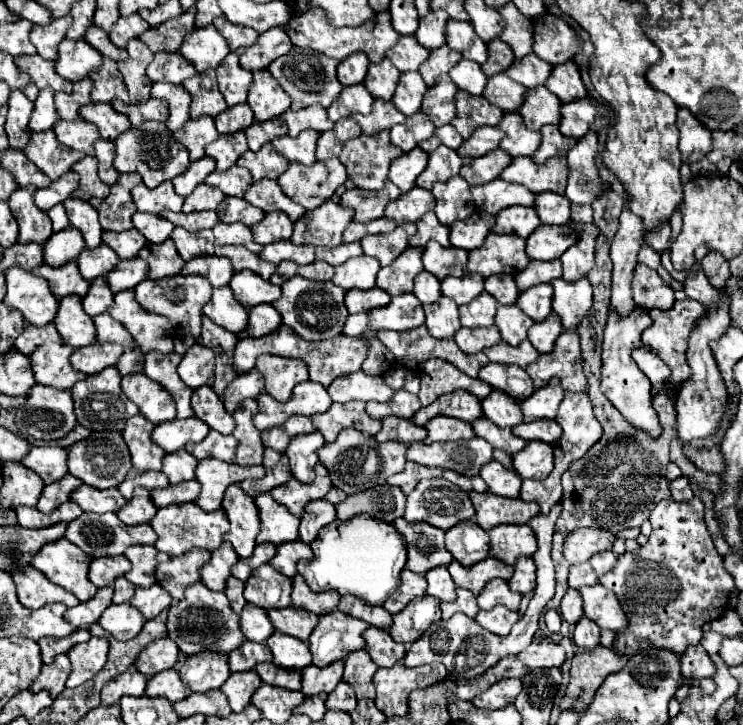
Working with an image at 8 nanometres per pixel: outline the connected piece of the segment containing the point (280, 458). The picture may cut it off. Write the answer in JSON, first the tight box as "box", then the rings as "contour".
{"box":[241,448,291,496],"contour":[[[265,448],[265,452],[263,452],[263,466],[265,466],[267,474],[261,480],[245,480],[245,482],[241,482],[241,488],[243,488],[245,494],[257,496],[261,492],[269,492],[275,486],[287,484],[291,480],[289,458],[285,454],[275,452],[271,448]]]}

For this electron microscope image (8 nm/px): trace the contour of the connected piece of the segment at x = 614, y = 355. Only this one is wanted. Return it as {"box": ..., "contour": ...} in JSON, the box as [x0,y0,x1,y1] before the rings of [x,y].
{"box":[601,308,661,440],"contour":[[[639,308],[633,310],[627,318],[621,318],[619,314],[609,314],[605,336],[603,336],[603,352],[601,352],[601,390],[609,398],[609,402],[623,414],[623,418],[635,426],[637,430],[645,432],[653,440],[661,436],[661,424],[657,418],[657,412],[651,404],[651,382],[649,378],[639,370],[635,360],[631,358],[631,352],[635,346],[641,344],[641,332],[651,326],[649,314],[641,312]]]}

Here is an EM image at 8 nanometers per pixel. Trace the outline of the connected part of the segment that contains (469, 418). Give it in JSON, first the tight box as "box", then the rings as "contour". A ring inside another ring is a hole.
{"box":[413,390,483,426],"contour":[[[455,390],[451,394],[439,396],[427,408],[421,408],[413,416],[413,422],[417,426],[425,426],[427,420],[431,420],[435,416],[441,416],[441,414],[443,416],[453,416],[453,418],[459,418],[459,420],[465,420],[465,422],[473,422],[473,420],[483,416],[483,410],[481,410],[479,398],[475,398],[473,394],[469,394],[465,390]]]}

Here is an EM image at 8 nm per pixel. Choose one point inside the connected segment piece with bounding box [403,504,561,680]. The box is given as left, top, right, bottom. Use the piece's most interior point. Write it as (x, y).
(464, 648)

